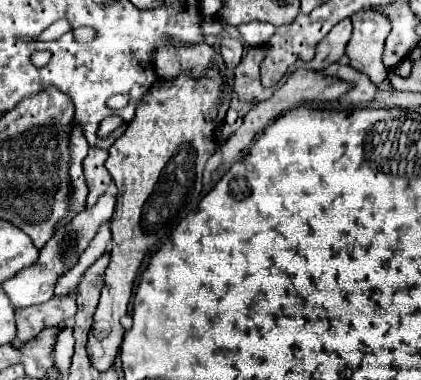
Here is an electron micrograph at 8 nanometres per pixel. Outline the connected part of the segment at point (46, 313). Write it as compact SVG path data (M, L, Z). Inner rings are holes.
M76 292L66 298L54 298L46 304L30 306L24 310L16 310L16 326L20 340L32 340L46 328L54 328L64 320L70 320L76 314Z

